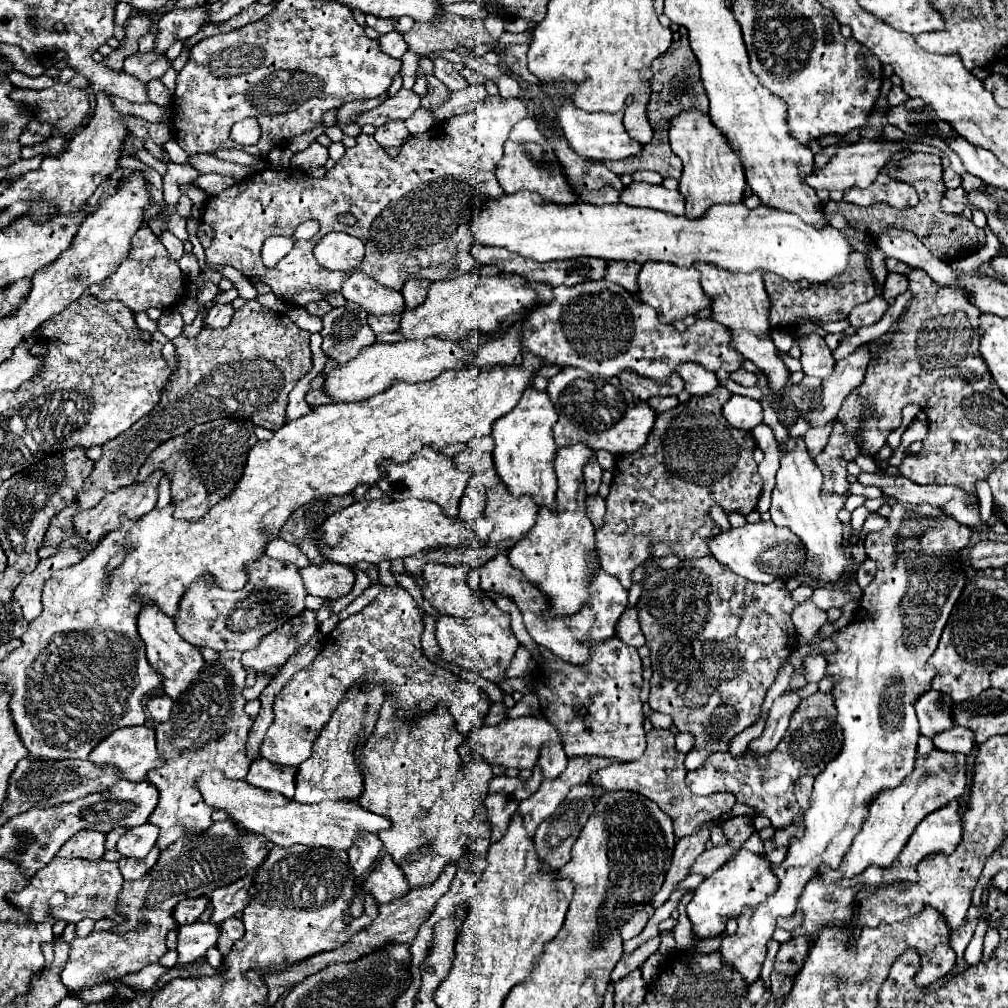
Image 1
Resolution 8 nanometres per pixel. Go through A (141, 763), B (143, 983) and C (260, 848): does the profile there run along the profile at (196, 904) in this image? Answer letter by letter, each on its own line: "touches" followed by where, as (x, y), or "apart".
A: apart
B: apart
C: touches (185, 899)

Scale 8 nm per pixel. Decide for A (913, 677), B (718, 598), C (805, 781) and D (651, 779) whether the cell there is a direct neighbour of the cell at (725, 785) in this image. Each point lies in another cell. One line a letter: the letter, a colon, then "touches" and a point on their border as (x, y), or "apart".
A: touches (840, 739)
B: touches (709, 756)
C: touches (806, 773)
D: touches (708, 794)

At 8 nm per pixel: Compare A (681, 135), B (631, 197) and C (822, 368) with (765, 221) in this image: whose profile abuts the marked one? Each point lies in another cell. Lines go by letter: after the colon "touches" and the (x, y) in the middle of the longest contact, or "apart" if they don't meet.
A: touches (709, 210)
B: touches (651, 208)
C: apart

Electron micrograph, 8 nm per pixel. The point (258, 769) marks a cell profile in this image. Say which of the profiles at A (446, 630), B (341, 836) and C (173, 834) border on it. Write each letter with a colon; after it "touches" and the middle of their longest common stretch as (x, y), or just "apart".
A: apart
B: touches (268, 789)
C: touches (248, 770)

